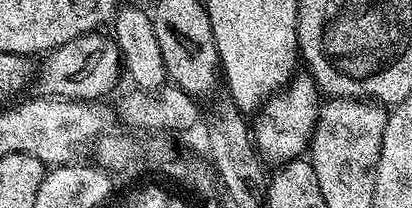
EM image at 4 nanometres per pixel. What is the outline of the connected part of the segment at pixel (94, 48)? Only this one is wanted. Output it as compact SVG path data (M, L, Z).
M98 31L95 33L84 33L75 39L71 39L67 43L60 45L58 49L52 50L44 58L45 61L35 73L35 89L38 97L68 97L74 101L92 101L96 102L101 99L105 92L112 87L117 81L117 76L122 76L123 60L121 51L117 46L117 42L113 40L112 36L106 35L104 32Z

